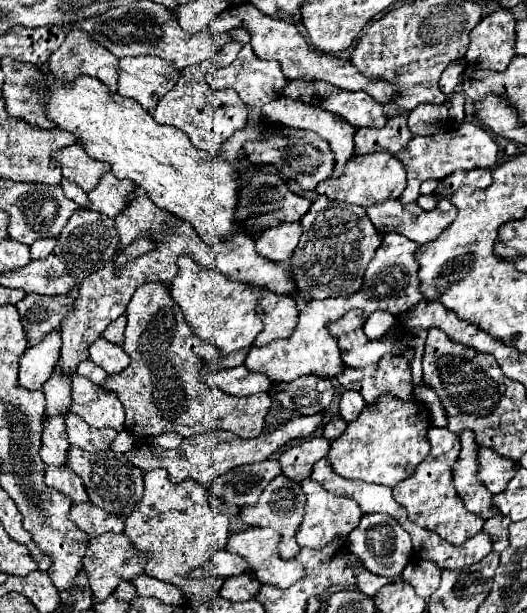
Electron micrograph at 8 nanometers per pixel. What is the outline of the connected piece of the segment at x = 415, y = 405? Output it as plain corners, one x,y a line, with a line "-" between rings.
381,393
375,403
369,403
357,421
351,421
345,433
331,443
327,459
335,473
345,479
361,479
395,487
415,473
415,467
427,457
429,445
425,439
429,417
421,401
401,401
391,393

